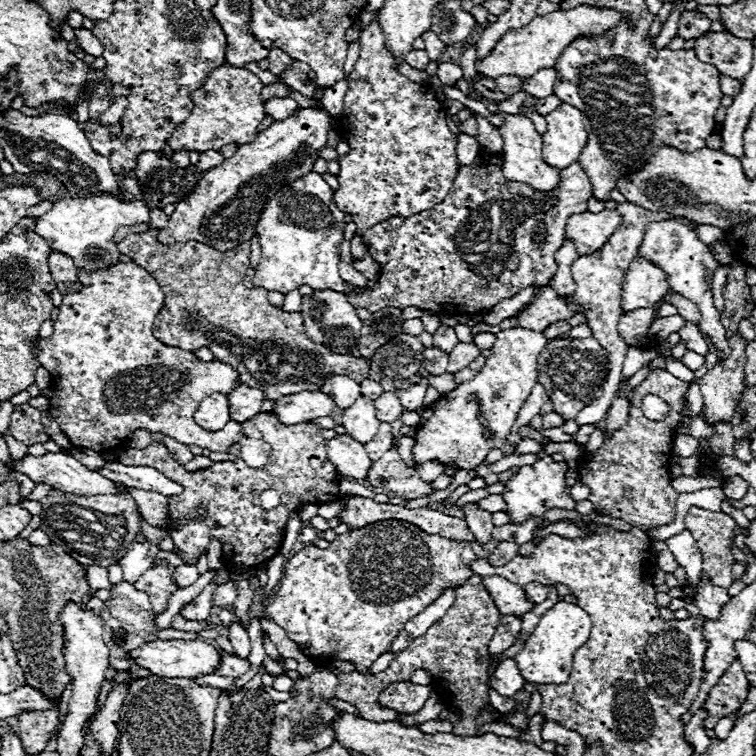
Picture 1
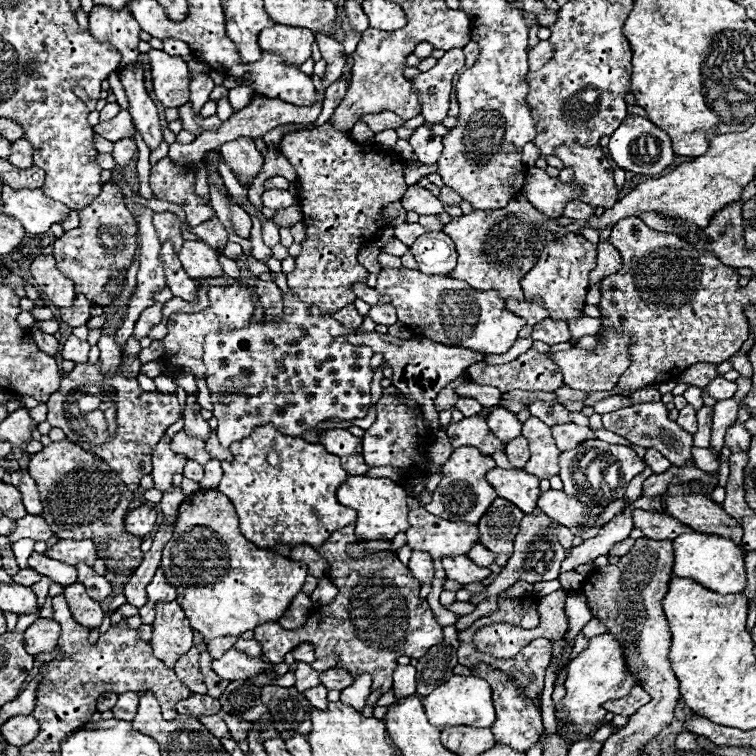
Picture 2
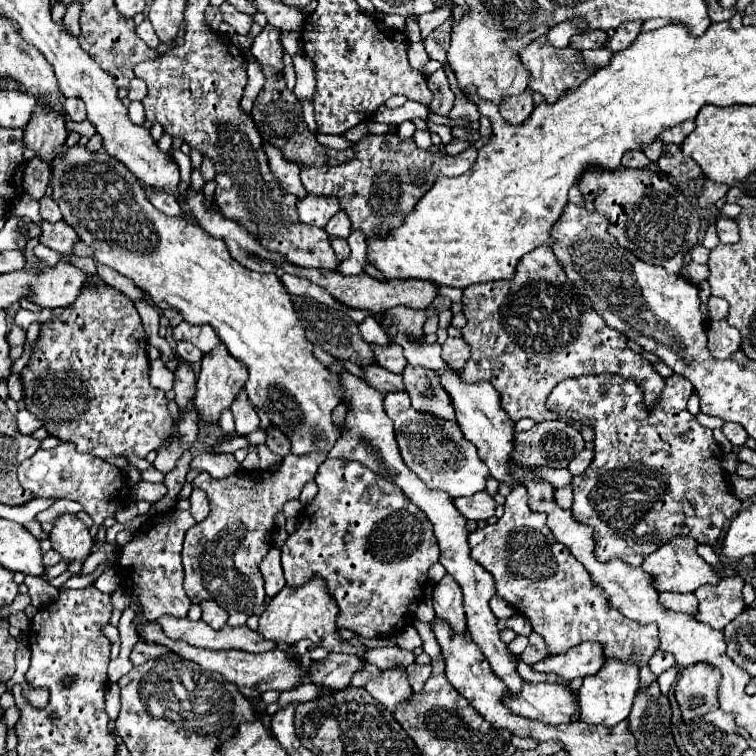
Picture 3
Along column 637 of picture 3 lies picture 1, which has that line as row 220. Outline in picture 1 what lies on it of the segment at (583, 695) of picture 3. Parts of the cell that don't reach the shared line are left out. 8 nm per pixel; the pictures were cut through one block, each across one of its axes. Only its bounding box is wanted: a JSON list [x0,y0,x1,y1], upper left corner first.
[640,216,732,362]

